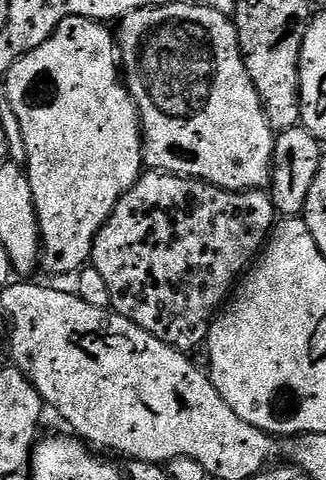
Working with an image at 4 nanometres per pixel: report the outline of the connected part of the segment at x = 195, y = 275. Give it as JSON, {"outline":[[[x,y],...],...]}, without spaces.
{"outline":[[[146,170],[116,202],[109,218],[102,223],[101,230],[94,236],[94,249],[90,251],[89,263],[96,270],[100,270],[104,282],[108,282],[111,309],[116,310],[119,316],[131,320],[136,326],[148,330],[148,334],[160,338],[160,342],[177,348],[179,352],[190,354],[193,353],[192,350],[197,344],[198,347],[205,345],[206,336],[210,333],[210,325],[216,313],[227,303],[239,277],[255,263],[256,257],[269,240],[275,223],[274,202],[265,191],[228,192],[224,188],[218,188],[215,184],[205,184],[203,180],[191,180],[189,176],[175,176],[172,172]]]}

